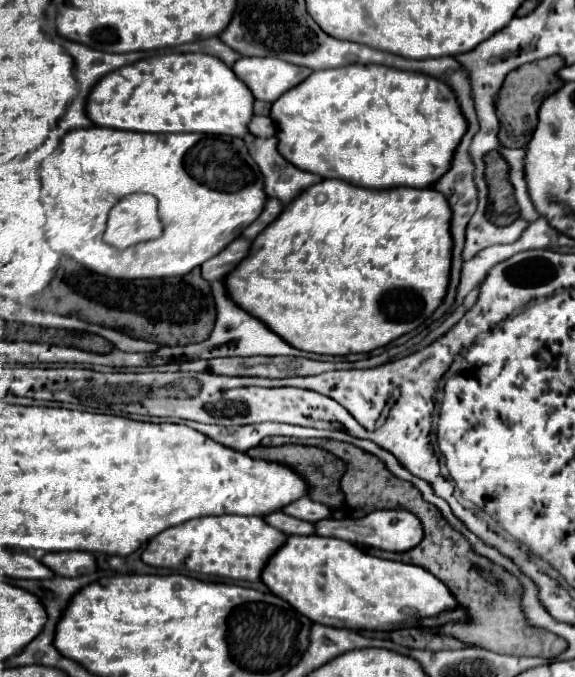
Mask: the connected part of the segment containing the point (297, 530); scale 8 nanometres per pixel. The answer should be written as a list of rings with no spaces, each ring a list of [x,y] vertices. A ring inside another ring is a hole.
[[[274,512],[274,514],[268,514],[264,516],[264,520],[278,528],[280,532],[284,532],[286,536],[312,536],[316,534],[316,526],[312,522],[304,522],[304,520],[298,520],[298,518],[292,518],[284,512]]]

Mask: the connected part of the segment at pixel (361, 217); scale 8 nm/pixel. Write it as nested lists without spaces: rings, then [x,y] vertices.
[[[324,180],[316,186],[310,186],[296,202],[288,204],[284,208],[284,214],[264,230],[254,242],[248,258],[224,280],[228,286],[228,294],[232,294],[232,300],[236,304],[242,304],[244,310],[256,314],[260,320],[268,322],[268,328],[280,338],[284,338],[288,344],[296,346],[304,352],[314,354],[330,354],[330,356],[348,356],[348,354],[360,354],[360,352],[372,352],[380,346],[390,344],[392,340],[416,330],[426,318],[432,316],[432,312],[444,302],[444,296],[448,292],[450,284],[450,268],[452,268],[452,234],[448,230],[452,220],[452,210],[444,198],[444,194],[432,190],[432,188],[386,188],[386,190],[374,190],[374,188],[362,188],[354,186],[346,180]]]

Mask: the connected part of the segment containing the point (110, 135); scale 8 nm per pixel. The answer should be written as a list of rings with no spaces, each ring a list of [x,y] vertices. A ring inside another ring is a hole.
[[[90,126],[90,128],[78,128],[68,132],[62,140],[60,140],[60,150],[56,148],[44,162],[42,162],[42,204],[46,208],[46,240],[50,244],[52,250],[56,250],[62,256],[68,256],[72,260],[76,260],[78,264],[86,266],[92,272],[98,272],[102,276],[110,276],[110,278],[118,278],[118,280],[138,280],[138,278],[170,278],[170,276],[184,276],[188,272],[192,272],[196,266],[202,266],[206,260],[210,260],[212,256],[216,256],[218,252],[222,252],[232,240],[240,238],[240,234],[260,216],[260,212],[264,210],[264,202],[266,202],[266,190],[264,190],[264,176],[260,172],[260,168],[256,166],[254,158],[250,156],[246,144],[242,138],[232,138],[232,136],[218,136],[218,134],[134,134],[134,132],[122,132],[122,130],[112,130],[112,128],[98,128],[98,126]],[[134,192],[144,192],[144,194],[152,194],[158,198],[158,212],[162,218],[162,236],[156,240],[148,240],[148,242],[138,242],[134,246],[128,246],[124,250],[118,250],[110,244],[106,244],[102,240],[102,234],[106,230],[106,218],[108,212],[112,210],[112,206],[118,204],[118,200],[122,200],[128,194]]]

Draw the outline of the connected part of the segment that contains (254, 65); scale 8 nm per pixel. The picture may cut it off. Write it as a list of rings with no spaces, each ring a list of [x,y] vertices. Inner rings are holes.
[[[240,58],[234,66],[232,66],[234,74],[252,90],[256,100],[264,100],[264,102],[276,102],[284,92],[288,92],[290,88],[298,86],[300,82],[304,82],[312,70],[304,68],[304,66],[296,66],[278,58]]]

